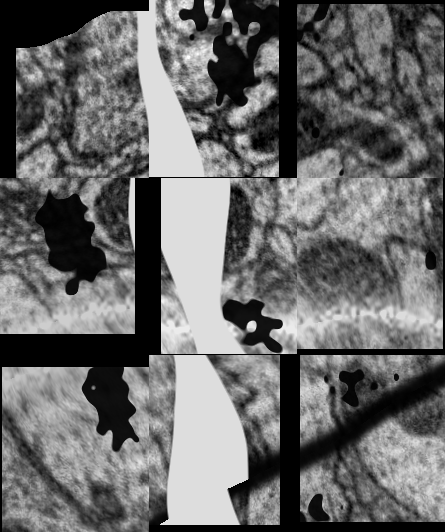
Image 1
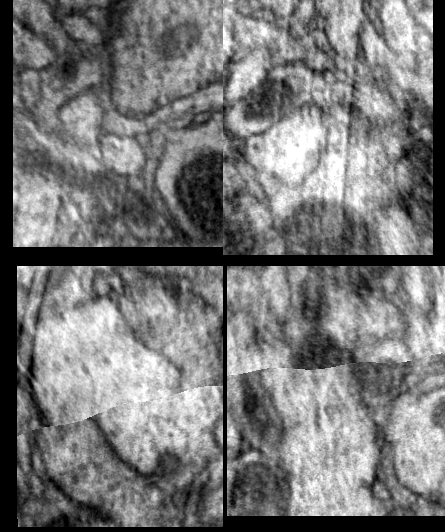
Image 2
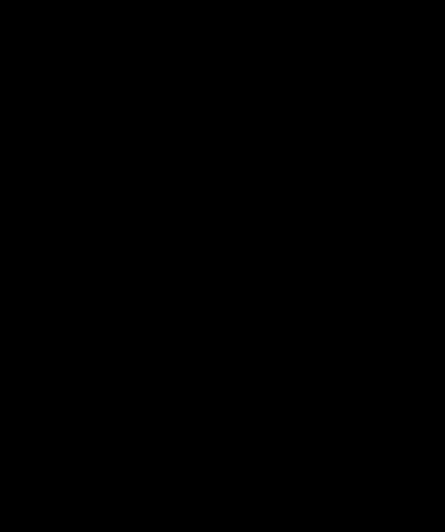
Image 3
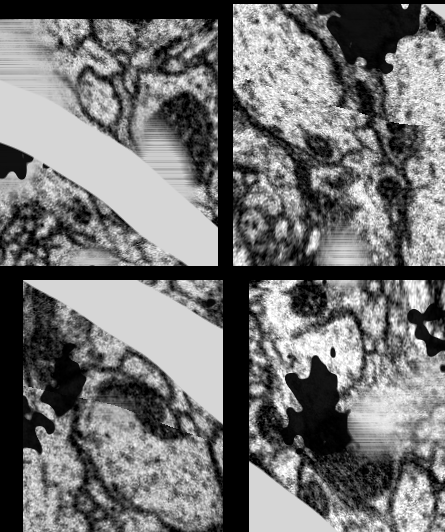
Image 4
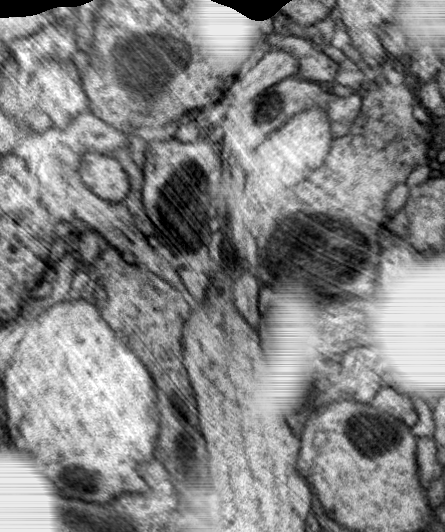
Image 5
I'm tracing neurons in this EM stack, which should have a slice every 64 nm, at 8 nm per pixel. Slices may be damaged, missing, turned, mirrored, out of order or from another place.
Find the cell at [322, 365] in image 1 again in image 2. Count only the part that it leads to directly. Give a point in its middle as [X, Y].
[240, 289]

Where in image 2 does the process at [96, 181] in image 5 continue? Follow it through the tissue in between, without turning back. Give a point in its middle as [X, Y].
[124, 156]

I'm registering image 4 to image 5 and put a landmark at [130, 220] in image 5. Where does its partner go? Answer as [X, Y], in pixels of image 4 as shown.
[88, 202]

